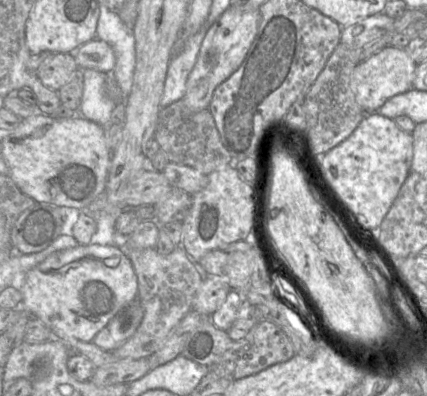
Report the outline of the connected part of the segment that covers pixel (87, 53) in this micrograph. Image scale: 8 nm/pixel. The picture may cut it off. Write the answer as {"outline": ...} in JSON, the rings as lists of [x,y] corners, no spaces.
{"outline":[[[92,39],[70,52],[79,69],[93,69],[111,73],[115,66],[115,55],[112,47],[103,40]]]}

